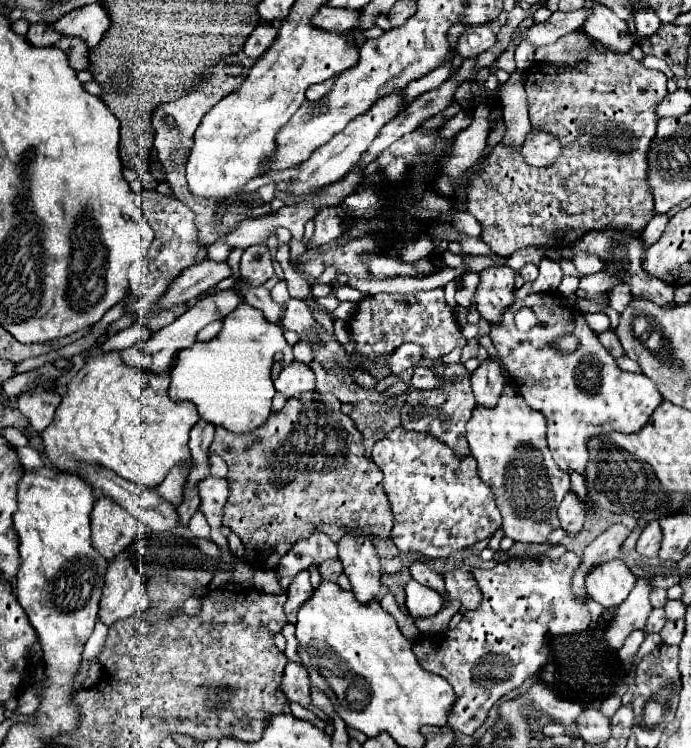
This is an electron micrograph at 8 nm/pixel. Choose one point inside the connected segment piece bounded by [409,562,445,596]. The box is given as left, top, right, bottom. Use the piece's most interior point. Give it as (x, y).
(420, 572)

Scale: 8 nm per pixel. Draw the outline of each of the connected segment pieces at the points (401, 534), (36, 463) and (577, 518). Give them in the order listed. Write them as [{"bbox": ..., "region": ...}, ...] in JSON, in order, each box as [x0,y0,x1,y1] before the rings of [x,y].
[{"bbox":[371,428,501,558],"region":[[[395,428],[377,442],[371,460],[383,472],[383,492],[391,504],[393,530],[391,538],[401,554],[417,552],[425,558],[449,558],[457,550],[465,550],[481,540],[489,540],[501,528],[501,514],[495,506],[495,496],[491,488],[477,476],[477,462],[469,456],[457,460],[453,450],[433,436],[417,436],[417,432],[401,432]]]},{"bbox":[17,446,43,470],"region":[[[31,446],[17,448],[17,454],[19,454],[19,460],[25,466],[25,470],[35,470],[35,468],[41,468],[43,466],[41,454],[35,448],[31,448]]]},{"bbox":[559,492,585,536],"region":[[[569,492],[569,496],[565,496],[565,500],[559,506],[559,526],[569,534],[569,536],[577,536],[583,530],[583,522],[585,522],[585,504],[581,504],[581,500],[577,500],[577,496],[573,496],[573,492]]]}]

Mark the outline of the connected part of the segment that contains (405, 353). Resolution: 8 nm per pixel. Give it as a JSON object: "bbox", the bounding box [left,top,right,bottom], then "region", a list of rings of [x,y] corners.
{"bbox":[389,344,423,376],"region":[[[403,344],[397,352],[393,352],[389,356],[389,366],[393,370],[393,374],[397,376],[399,372],[415,366],[417,362],[421,362],[423,354],[421,354],[421,346],[419,344]]]}

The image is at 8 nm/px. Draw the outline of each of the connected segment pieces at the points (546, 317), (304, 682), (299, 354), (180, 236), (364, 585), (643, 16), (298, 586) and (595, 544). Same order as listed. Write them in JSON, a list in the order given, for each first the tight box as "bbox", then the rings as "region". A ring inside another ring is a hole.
[{"bbox":[489,294,663,476],"region":[[[529,294],[517,300],[505,312],[505,320],[497,328],[491,328],[489,336],[527,406],[545,416],[547,446],[555,464],[565,474],[579,472],[585,476],[589,460],[587,442],[591,438],[607,432],[635,434],[663,402],[653,380],[617,368],[615,358],[601,348],[597,334],[587,326],[583,314],[565,308],[559,294]],[[521,308],[529,308],[537,316],[537,324],[529,332],[519,332],[515,326],[515,312]],[[565,334],[579,338],[577,350],[571,354],[561,354],[555,348],[557,338]]]},{"bbox":[283,662,331,722],"region":[[[295,662],[287,664],[285,674],[283,674],[283,692],[291,702],[297,702],[303,708],[315,712],[323,722],[331,722],[331,718],[325,712],[321,712],[319,708],[315,708],[311,702],[309,674],[307,674],[307,668],[303,664],[295,664]]]},{"bbox":[293,342,313,364],"region":[[[297,342],[293,346],[293,354],[295,354],[295,358],[299,362],[305,362],[305,364],[311,364],[313,362],[313,348],[307,342]]]},{"bbox":[125,190,201,332],"region":[[[143,190],[143,194],[139,196],[141,202],[141,210],[145,212],[145,218],[149,222],[149,226],[153,228],[155,232],[155,240],[149,248],[148,255],[141,260],[135,260],[127,273],[129,278],[129,290],[130,290],[130,277],[135,276],[135,286],[137,292],[133,292],[133,298],[131,302],[125,306],[125,314],[135,314],[137,316],[137,322],[139,324],[145,324],[149,328],[149,332],[157,332],[161,330],[163,326],[171,324],[173,320],[177,320],[185,310],[187,310],[187,304],[177,304],[177,306],[171,306],[167,310],[157,310],[153,312],[153,308],[157,308],[157,302],[159,298],[165,294],[167,286],[171,284],[171,280],[175,280],[185,268],[193,266],[195,264],[195,258],[197,258],[197,250],[201,248],[199,244],[199,238],[197,238],[197,226],[195,226],[195,212],[185,206],[181,200],[177,198],[167,198],[155,190]]]},{"bbox":[339,534,381,604],"region":[[[349,534],[339,544],[339,560],[351,582],[351,592],[361,604],[377,600],[381,592],[379,556],[375,544],[359,534]]]},{"bbox":[635,12,661,38],"region":[[[637,12],[635,14],[635,28],[637,28],[637,36],[639,38],[649,38],[659,30],[661,22],[657,20],[657,16],[653,16],[653,12]]]},{"bbox":[285,572,313,624],"region":[[[299,572],[293,578],[293,584],[289,586],[289,594],[287,594],[287,602],[285,602],[285,616],[287,616],[289,624],[297,622],[297,612],[309,600],[311,592],[313,592],[313,586],[309,582],[309,572]]]},{"bbox":[573,524,629,602],"region":[[[613,524],[607,532],[603,532],[601,536],[597,536],[585,550],[579,562],[579,568],[573,574],[573,594],[579,602],[585,600],[585,576],[597,566],[597,564],[605,564],[611,562],[615,558],[619,558],[621,554],[621,546],[625,542],[625,538],[629,536],[629,530],[621,524]]]}]

